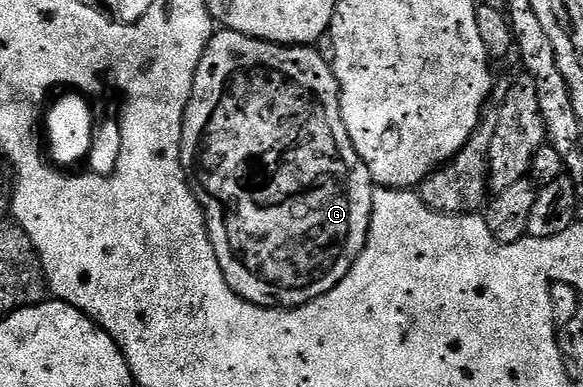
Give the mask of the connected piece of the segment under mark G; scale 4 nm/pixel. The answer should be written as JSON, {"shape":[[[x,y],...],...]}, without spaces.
{"shape":[[[228,28],[216,29],[199,58],[191,99],[183,117],[183,135],[179,145],[183,171],[191,185],[191,191],[199,199],[203,216],[207,219],[207,235],[213,244],[217,264],[221,264],[221,272],[225,272],[229,288],[233,288],[245,299],[253,300],[258,296],[268,303],[279,304],[282,303],[282,298],[289,297],[294,290],[303,290],[306,286],[321,281],[334,268],[335,261],[342,256],[343,249],[350,244],[351,238],[362,239],[371,222],[371,197],[374,196],[376,187],[369,168],[365,168],[349,140],[349,132],[345,132],[339,107],[339,85],[331,63],[324,55],[322,58],[317,51],[311,49],[315,48],[307,44],[271,42]]]}

